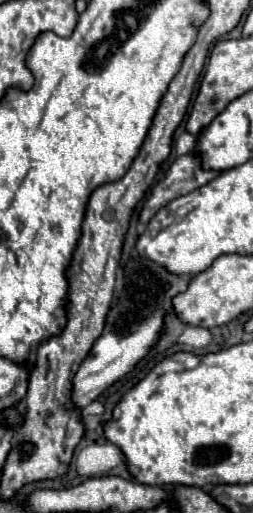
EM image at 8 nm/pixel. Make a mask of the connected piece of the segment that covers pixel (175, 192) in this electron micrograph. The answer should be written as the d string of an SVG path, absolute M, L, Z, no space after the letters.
M187 154L177 158L167 170L165 178L151 190L151 196L145 200L139 214L141 222L147 222L157 210L161 210L171 200L189 194L191 190L207 184L207 180L217 178L221 172L203 168L199 154Z

